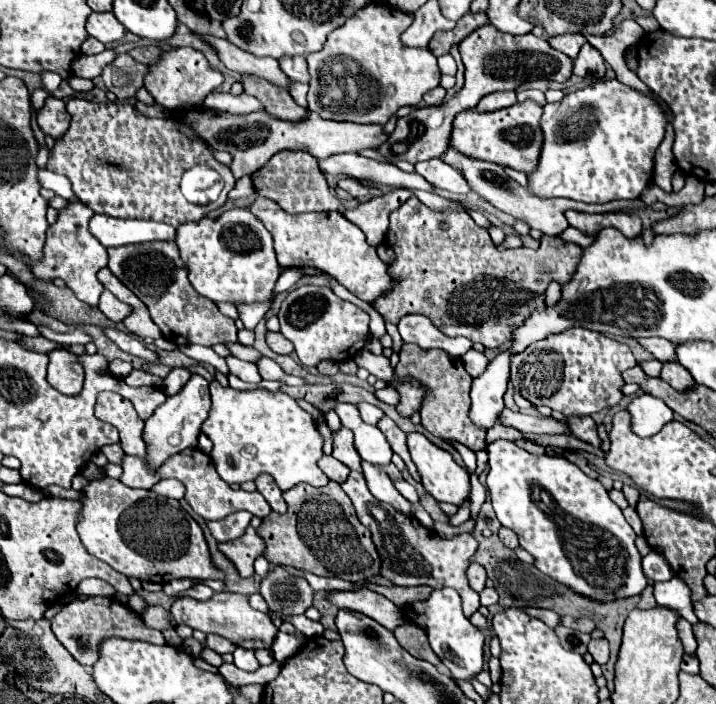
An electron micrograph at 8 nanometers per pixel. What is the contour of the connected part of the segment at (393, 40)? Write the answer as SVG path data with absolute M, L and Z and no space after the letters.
M371 2L353 18L349 18L341 28L333 30L327 36L323 50L307 56L311 82L309 82L309 110L317 112L325 120L339 122L357 122L357 124L385 124L391 114L395 114L401 106L417 106L423 94L435 86L439 86L439 66L437 58L427 48L409 48L401 42L401 34L411 24L413 16L405 14L397 8L387 8L387 4Z

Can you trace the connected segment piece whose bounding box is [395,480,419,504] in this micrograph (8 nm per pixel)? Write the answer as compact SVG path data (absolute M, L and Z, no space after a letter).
M397 480L395 482L395 488L411 502L411 504L417 504L419 502L419 496L417 496L417 492L415 492L415 488L409 484L409 482L405 482L405 480Z

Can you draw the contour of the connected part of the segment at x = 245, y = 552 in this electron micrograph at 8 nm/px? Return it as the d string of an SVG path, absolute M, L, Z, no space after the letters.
M249 526L241 538L219 544L219 550L237 566L241 576L251 576L253 562L257 556L263 554L263 546L263 538L257 534L253 526Z

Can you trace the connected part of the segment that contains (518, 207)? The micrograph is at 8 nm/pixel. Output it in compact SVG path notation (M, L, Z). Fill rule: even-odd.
M449 148L445 154L443 154L443 160L459 170L469 188L479 194L483 200L487 200L489 204L493 204L495 208L499 208L501 212L507 212L511 214L513 218L519 218L523 222L527 222L531 228L535 230L541 230L543 234L551 234L551 236L557 236L561 234L569 224L567 224L567 218L565 218L565 210L583 210L583 202L573 202L573 200L567 200L567 198L539 198L535 194L529 194L523 186L519 186L515 180L511 180L503 168L499 168L497 164L489 164L489 162L483 162L483 160L473 160L473 158L467 158L467 156L461 156L457 150Z

